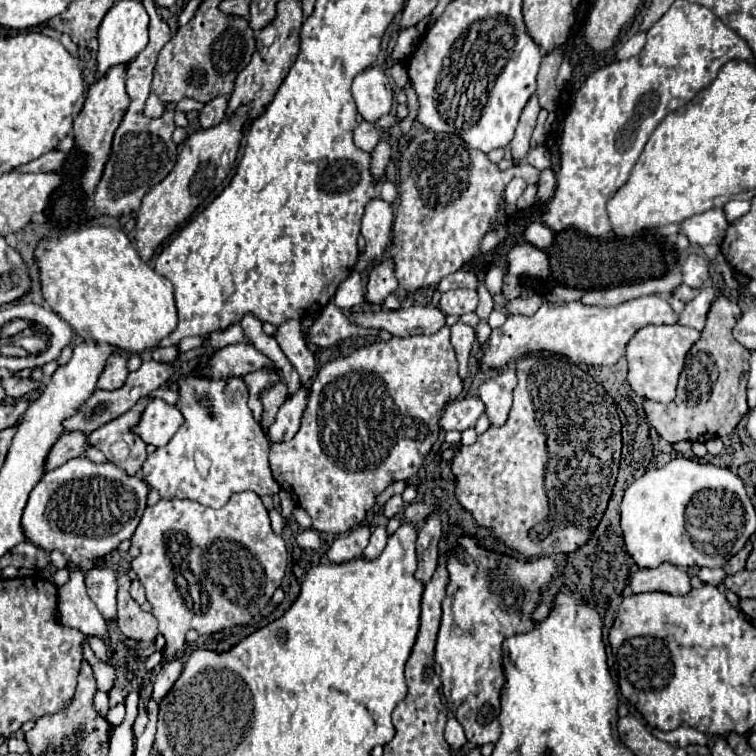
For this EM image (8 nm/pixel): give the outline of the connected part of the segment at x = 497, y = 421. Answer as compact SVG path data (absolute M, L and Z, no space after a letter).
M508 368L506 372L490 378L480 386L480 400L486 404L486 414L494 426L502 426L508 420L516 384L516 370Z

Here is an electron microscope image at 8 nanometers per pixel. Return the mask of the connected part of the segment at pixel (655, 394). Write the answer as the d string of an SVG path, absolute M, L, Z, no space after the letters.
M680 324L672 326L644 326L626 346L628 360L628 384L632 390L652 402L672 402L676 398L676 386L684 368L684 358L692 344L700 338L700 332Z

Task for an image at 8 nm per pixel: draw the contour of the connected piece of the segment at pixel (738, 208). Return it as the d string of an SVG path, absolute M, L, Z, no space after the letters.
M732 200L732 202L728 202L728 204L724 206L724 212L726 212L728 220L740 218L740 216L744 216L748 210L750 210L750 202L746 202L746 200Z

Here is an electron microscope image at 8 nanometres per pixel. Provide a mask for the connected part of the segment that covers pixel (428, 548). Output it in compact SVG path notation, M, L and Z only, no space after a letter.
M432 516L424 522L424 526L418 532L416 538L416 554L418 554L418 570L414 574L414 578L418 578L422 584L428 584L436 566L438 566L438 542L442 538L442 526L440 526L440 518Z

